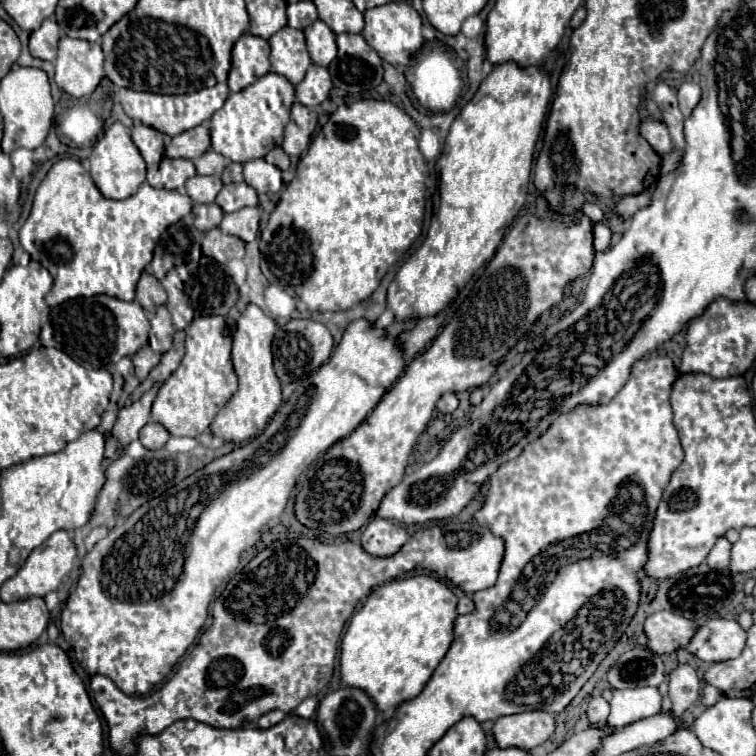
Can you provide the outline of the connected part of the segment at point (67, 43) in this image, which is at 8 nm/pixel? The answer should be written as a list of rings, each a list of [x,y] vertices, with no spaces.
[[[62,37],[54,61],[56,85],[72,97],[88,97],[104,77],[104,55],[98,43]]]

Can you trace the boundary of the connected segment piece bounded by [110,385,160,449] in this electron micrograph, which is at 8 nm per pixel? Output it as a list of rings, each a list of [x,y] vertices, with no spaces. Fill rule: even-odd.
[[[154,385],[148,393],[144,393],[144,397],[140,401],[136,401],[136,405],[124,407],[118,411],[118,419],[116,419],[110,435],[118,441],[120,449],[126,449],[132,441],[136,441],[140,429],[150,421],[150,407],[152,407],[152,401],[154,401],[158,389],[160,389],[160,385]]]

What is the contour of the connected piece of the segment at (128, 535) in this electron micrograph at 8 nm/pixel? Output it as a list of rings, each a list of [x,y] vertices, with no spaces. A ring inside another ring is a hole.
[[[356,319],[348,325],[340,345],[334,349],[330,361],[326,361],[308,381],[306,387],[298,387],[292,397],[288,399],[288,403],[284,407],[280,407],[280,411],[272,417],[272,421],[268,423],[268,427],[262,431],[262,435],[258,435],[254,441],[250,441],[250,447],[238,447],[228,455],[222,455],[218,459],[214,459],[212,463],[208,463],[204,469],[192,473],[190,477],[186,477],[184,481],[180,481],[178,485],[174,485],[172,489],[168,489],[168,493],[164,493],[158,499],[152,499],[148,503],[144,503],[142,507],[138,507],[122,525],[114,527],[104,539],[100,539],[94,549],[90,553],[86,553],[84,561],[82,561],[82,575],[78,579],[78,587],[68,595],[68,601],[62,609],[62,635],[68,641],[68,645],[74,649],[74,655],[78,659],[78,663],[84,667],[84,671],[88,675],[104,675],[110,677],[116,687],[126,693],[126,695],[148,695],[150,689],[154,689],[158,683],[162,683],[168,673],[174,669],[174,665],[180,661],[180,657],[188,651],[188,647],[194,643],[196,635],[200,633],[206,617],[208,617],[208,605],[214,597],[216,587],[224,581],[224,577],[232,575],[240,563],[240,553],[248,547],[254,547],[254,543],[260,537],[260,531],[266,523],[274,521],[276,517],[282,515],[294,483],[298,479],[298,475],[312,463],[316,461],[328,447],[332,447],[336,441],[348,437],[348,433],[352,433],[352,429],[356,429],[356,425],[360,425],[360,421],[364,421],[364,417],[368,417],[368,413],[378,405],[380,397],[392,387],[392,383],[398,379],[398,375],[404,371],[404,357],[398,349],[398,343],[394,339],[386,339],[382,329],[374,329],[366,319]]]

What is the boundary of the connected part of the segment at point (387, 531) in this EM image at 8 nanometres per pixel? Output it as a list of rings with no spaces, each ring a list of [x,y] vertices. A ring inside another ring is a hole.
[[[376,515],[364,527],[360,541],[370,555],[388,557],[388,555],[394,555],[408,541],[408,531],[398,523],[392,523]]]

